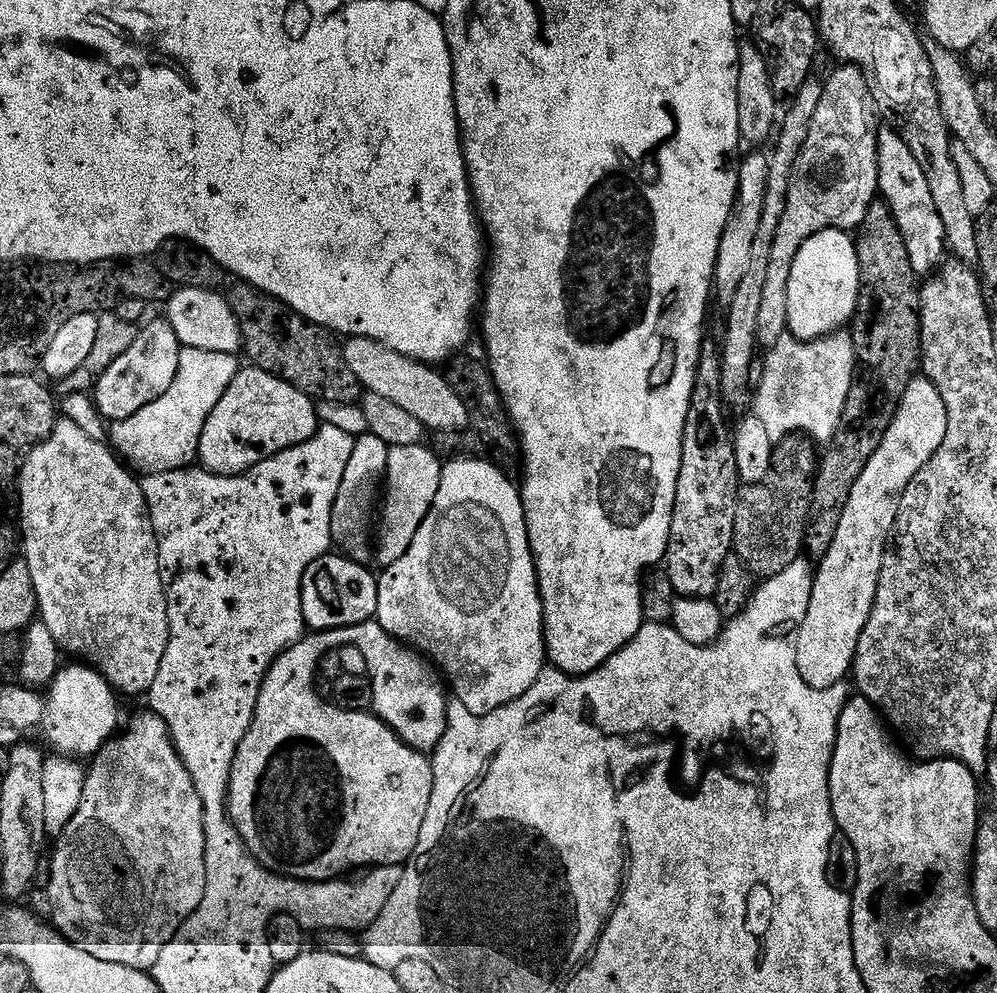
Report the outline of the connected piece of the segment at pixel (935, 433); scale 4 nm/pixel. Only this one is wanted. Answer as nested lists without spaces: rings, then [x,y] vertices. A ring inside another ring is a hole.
[[[920,374],[906,386],[894,422],[882,438],[874,458],[866,462],[858,482],[846,498],[846,506],[838,518],[838,530],[826,555],[819,557],[812,577],[810,610],[796,635],[796,661],[802,682],[812,688],[829,688],[845,683],[852,671],[858,650],[858,638],[866,630],[874,598],[878,594],[878,578],[892,533],[896,530],[896,515],[906,486],[934,458],[942,438],[946,438],[946,402],[938,394],[938,386]]]

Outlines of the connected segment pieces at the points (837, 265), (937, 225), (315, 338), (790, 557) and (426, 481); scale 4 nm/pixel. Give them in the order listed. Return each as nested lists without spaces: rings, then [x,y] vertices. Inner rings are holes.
[[[831,228],[814,234],[798,250],[794,266],[790,270],[790,306],[788,307],[788,332],[799,340],[820,340],[851,325],[856,315],[856,304],[860,301],[860,267],[855,239],[847,232]]]
[[[895,130],[881,131],[878,138],[878,182],[879,195],[892,211],[894,222],[898,222],[898,230],[902,230],[902,242],[906,242],[910,266],[914,266],[917,277],[931,276],[946,259],[948,252],[946,226],[942,226],[938,206],[934,206],[934,198],[930,195],[926,174],[922,166],[918,166],[918,158],[910,154],[910,146],[902,142],[902,138]]]
[[[236,282],[233,285],[232,289],[230,289],[231,287],[227,289],[226,299],[228,305],[234,310],[244,335],[243,355],[245,357],[248,355],[252,359],[249,361],[255,367],[282,378],[282,382],[290,382],[290,386],[302,390],[317,402],[360,403],[365,395],[364,387],[358,382],[358,378],[354,378],[354,370],[350,370],[350,366],[346,366],[343,347],[333,333],[326,328],[318,327],[314,322],[307,320],[305,316],[298,315],[290,306],[286,306],[282,301],[275,300],[268,293],[258,290],[253,284]]]
[[[793,434],[779,441],[772,450],[770,474],[762,482],[747,485],[736,501],[732,547],[734,555],[750,569],[753,577],[782,574],[805,551],[804,534],[808,530],[812,491],[816,489],[818,451],[815,447],[804,434]]]
[[[424,444],[388,449],[388,474],[386,487],[382,492],[382,511],[378,516],[378,543],[374,548],[374,560],[375,563],[380,563],[381,569],[398,562],[398,558],[402,558],[406,550],[410,550],[414,534],[418,534],[422,522],[426,522],[426,514],[430,514],[434,498],[438,498],[443,469],[441,457]]]

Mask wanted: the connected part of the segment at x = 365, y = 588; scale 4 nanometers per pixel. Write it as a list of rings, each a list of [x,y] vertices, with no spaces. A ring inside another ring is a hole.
[[[329,554],[313,562],[302,578],[302,614],[305,625],[312,630],[327,630],[373,619],[378,606],[378,580],[368,570],[365,565],[357,564],[343,554]]]

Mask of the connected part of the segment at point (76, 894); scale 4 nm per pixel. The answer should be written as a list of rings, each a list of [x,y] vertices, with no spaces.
[[[140,712],[127,728],[128,725],[113,736],[91,757],[87,765],[82,786],[82,802],[78,802],[78,810],[74,813],[74,818],[70,818],[70,826],[66,826],[66,830],[62,830],[62,834],[54,840],[56,849],[52,852],[52,873],[48,876],[48,904],[52,907],[51,923],[71,944],[86,950],[86,954],[102,962],[114,962],[118,966],[130,966],[139,972],[148,972],[154,962],[158,962],[162,946],[174,939],[181,926],[190,918],[190,914],[198,910],[202,894],[206,894],[206,826],[202,798],[198,798],[198,790],[190,778],[190,770],[186,770],[175,742],[172,741],[169,721],[165,717],[163,720],[162,717],[155,716],[152,712]]]

